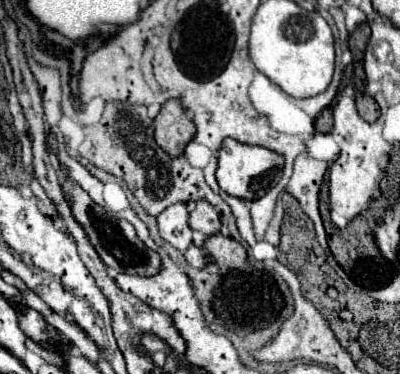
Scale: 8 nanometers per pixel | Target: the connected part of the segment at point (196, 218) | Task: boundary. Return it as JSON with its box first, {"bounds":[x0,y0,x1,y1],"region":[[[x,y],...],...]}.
{"bounds":[188,199,220,235],"region":[[[206,199],[196,201],[196,207],[190,213],[188,223],[190,223],[192,229],[202,231],[204,235],[214,235],[214,233],[220,231],[220,217],[218,217],[216,209]]]}

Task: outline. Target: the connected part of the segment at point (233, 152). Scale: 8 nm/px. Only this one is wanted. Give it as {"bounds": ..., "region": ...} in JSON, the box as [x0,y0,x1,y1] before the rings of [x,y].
{"bounds":[216,139,284,199],"region":[[[226,139],[222,143],[222,149],[218,153],[218,169],[216,179],[222,191],[226,191],[232,197],[238,199],[258,199],[266,195],[282,177],[282,165],[284,159],[278,153],[272,153],[264,147],[254,145],[242,145],[234,139]]]}

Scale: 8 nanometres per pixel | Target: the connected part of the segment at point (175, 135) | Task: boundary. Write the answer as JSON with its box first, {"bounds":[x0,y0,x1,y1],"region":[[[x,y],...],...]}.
{"bounds":[154,101,196,157],"region":[[[166,101],[154,119],[154,139],[158,147],[162,147],[162,151],[166,151],[170,157],[180,157],[194,133],[196,127],[186,117],[180,101]]]}

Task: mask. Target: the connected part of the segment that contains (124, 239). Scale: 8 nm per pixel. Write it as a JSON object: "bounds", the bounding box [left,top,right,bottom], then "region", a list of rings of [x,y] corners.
{"bounds":[66,177,160,275],"region":[[[66,177],[66,185],[68,185],[70,197],[72,197],[72,201],[74,201],[72,213],[74,213],[76,221],[84,227],[84,231],[88,233],[88,237],[90,237],[94,249],[98,251],[100,259],[102,259],[108,267],[112,267],[112,269],[116,269],[116,271],[120,271],[120,273],[138,273],[138,275],[154,275],[154,273],[158,273],[158,269],[160,269],[160,257],[158,257],[158,253],[152,251],[152,249],[148,249],[148,247],[136,237],[134,227],[132,227],[128,221],[110,217],[104,209],[100,209],[100,205],[96,205],[96,203],[88,197],[86,191],[80,189],[80,185],[76,185],[76,183],[70,181],[68,177]]]}

